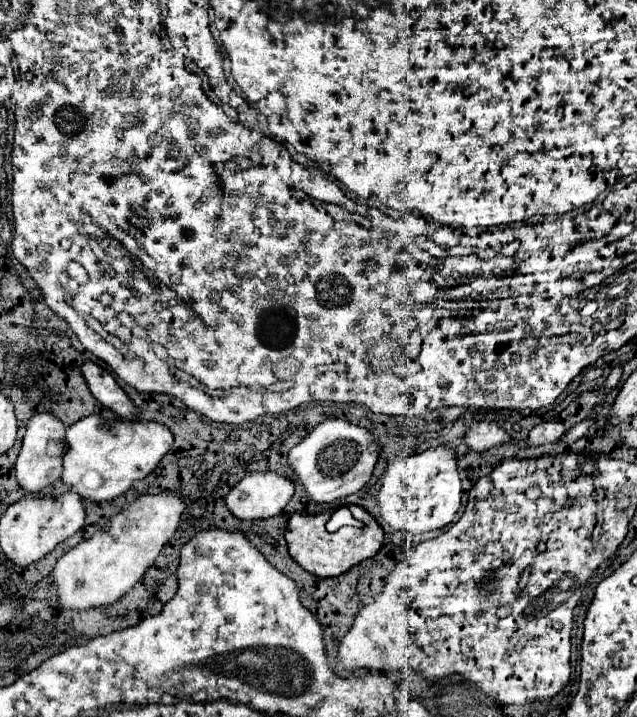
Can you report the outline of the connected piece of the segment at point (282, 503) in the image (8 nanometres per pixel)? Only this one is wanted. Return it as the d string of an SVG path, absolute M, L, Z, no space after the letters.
M274 472L244 476L226 496L228 510L238 520L266 520L284 512L294 496L294 484Z

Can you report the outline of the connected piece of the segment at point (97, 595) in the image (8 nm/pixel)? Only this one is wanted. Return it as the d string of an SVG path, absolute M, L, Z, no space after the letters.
M174 492L144 494L126 510L110 520L106 530L96 532L90 540L80 542L66 552L52 572L58 586L58 604L62 610L86 612L102 606L112 606L126 596L144 572L154 564L164 544L174 536L184 502Z

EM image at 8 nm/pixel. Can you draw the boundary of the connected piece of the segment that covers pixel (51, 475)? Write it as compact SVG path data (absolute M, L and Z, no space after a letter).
M48 412L36 414L28 420L28 428L26 428L26 434L22 438L22 448L20 448L20 454L16 458L16 478L18 478L18 484L26 492L38 494L40 490L52 486L62 476L62 458L48 456L46 446L50 440L64 440L64 436L66 436L66 426L56 416L52 416Z

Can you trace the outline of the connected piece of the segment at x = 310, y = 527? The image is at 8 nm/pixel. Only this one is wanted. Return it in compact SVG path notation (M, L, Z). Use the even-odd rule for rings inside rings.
M352 506L352 516L360 522L364 522L362 528L344 526L338 532L330 534L326 532L324 524L328 518L328 512L316 514L316 516L304 516L304 514L292 514L288 528L286 528L286 544L290 556L310 574L316 578L334 578L344 572L348 572L352 566L372 558L380 548L384 540L384 530L378 526L378 522L360 506Z

